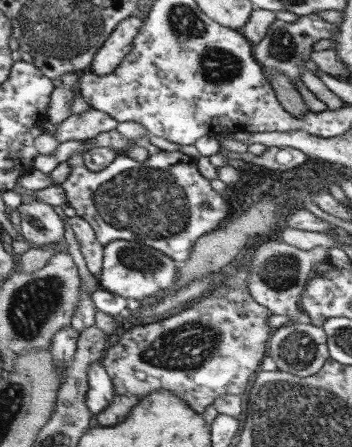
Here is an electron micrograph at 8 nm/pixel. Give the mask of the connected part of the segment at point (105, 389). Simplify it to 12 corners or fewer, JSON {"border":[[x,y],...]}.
{"border":[[104,360],[89,370],[88,409],[97,417],[110,406],[115,386]]}

